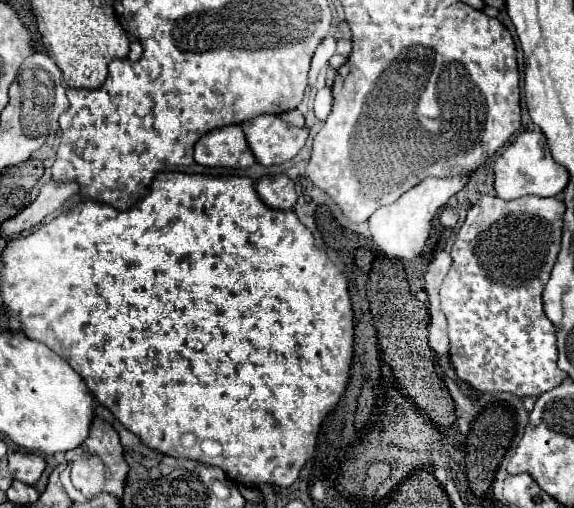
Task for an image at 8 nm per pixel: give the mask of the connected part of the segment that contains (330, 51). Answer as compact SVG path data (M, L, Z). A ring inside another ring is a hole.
M328 35L328 37L318 45L318 49L316 49L316 53L314 53L312 67L310 67L310 85L316 83L318 71L328 63L328 59L330 59L334 53L336 53L336 37L334 37L334 35Z

